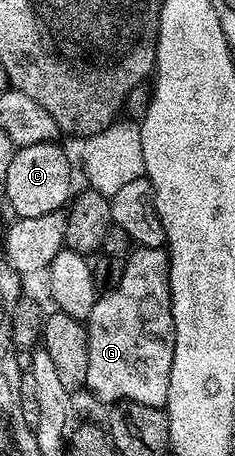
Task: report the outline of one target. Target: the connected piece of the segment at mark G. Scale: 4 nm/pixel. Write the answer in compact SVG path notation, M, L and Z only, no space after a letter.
M135 247L125 257L124 278L116 290L101 293L92 306L92 314L84 322L88 338L88 378L86 388L106 406L119 400L140 402L144 406L165 409L168 402L168 382L172 378L174 353L174 319L170 305L170 257L165 247Z

